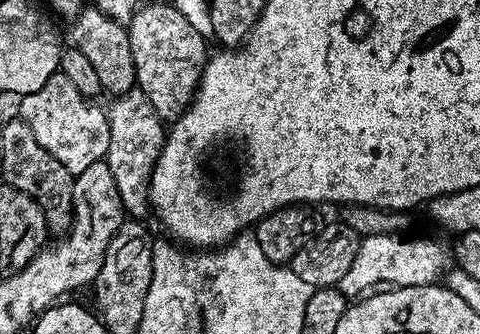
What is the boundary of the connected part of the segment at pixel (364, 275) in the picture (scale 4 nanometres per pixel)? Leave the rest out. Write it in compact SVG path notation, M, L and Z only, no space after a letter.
M376 234L363 236L358 241L356 258L336 285L347 298L358 298L366 293L372 282L389 281L400 288L433 284L446 268L446 252L434 240L405 240L405 235Z

